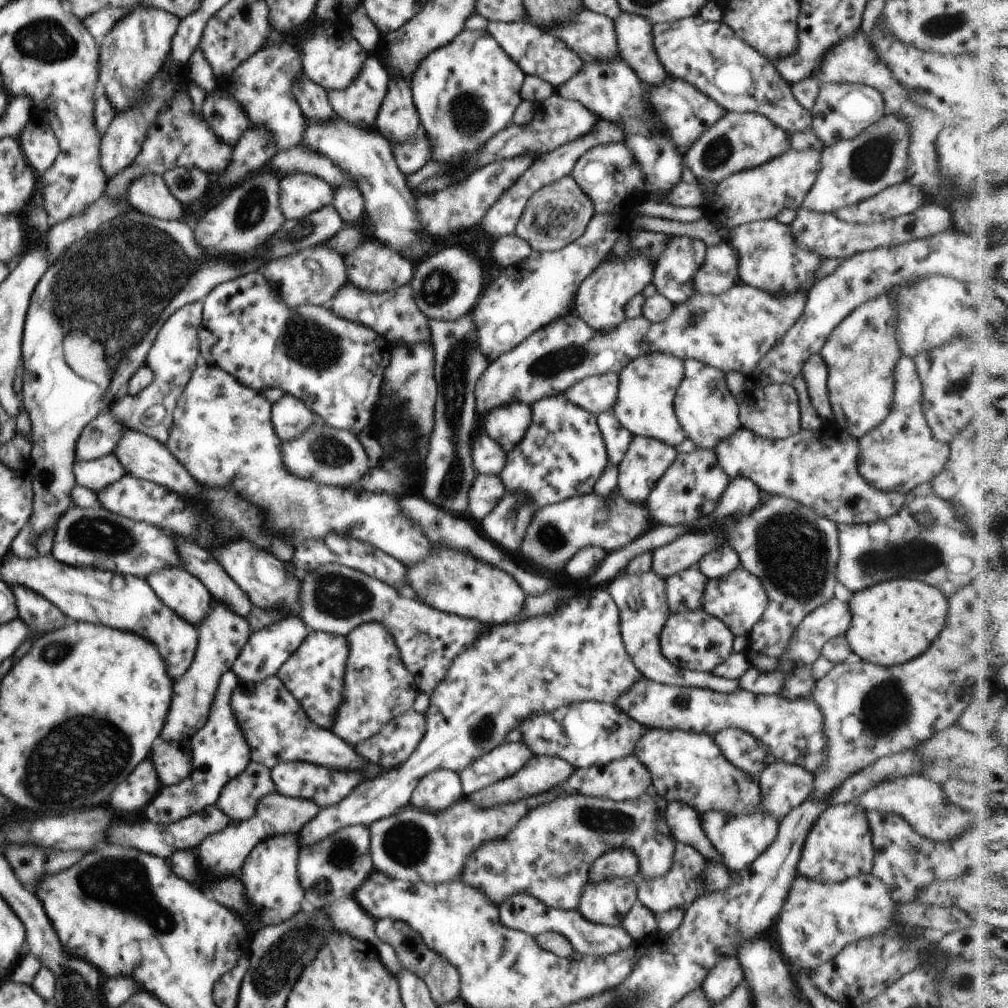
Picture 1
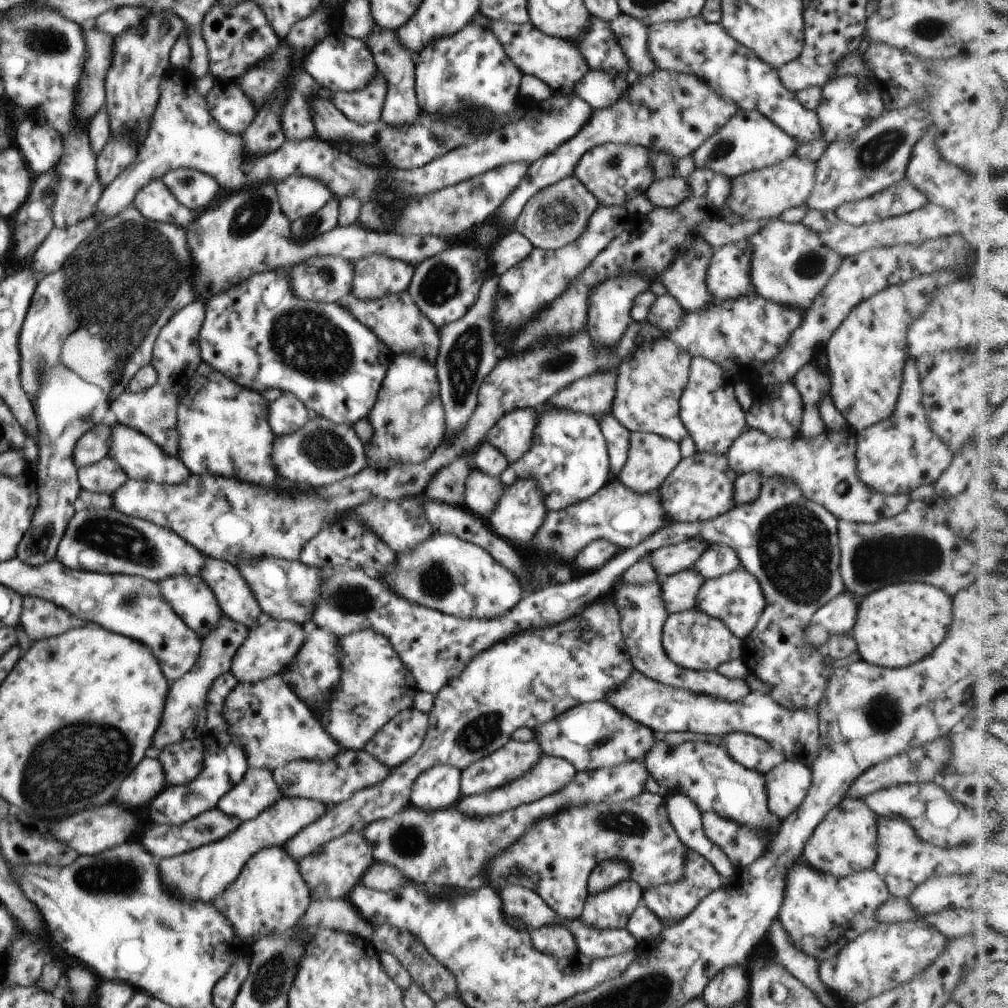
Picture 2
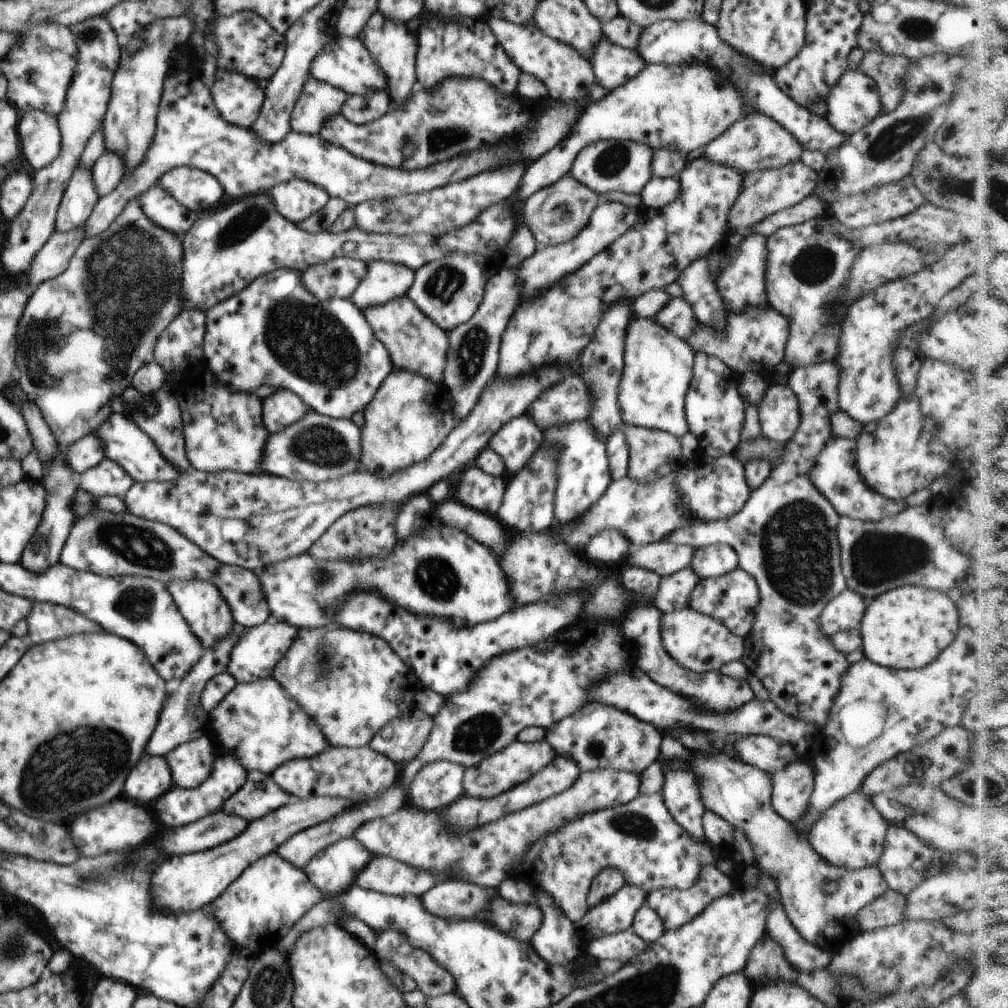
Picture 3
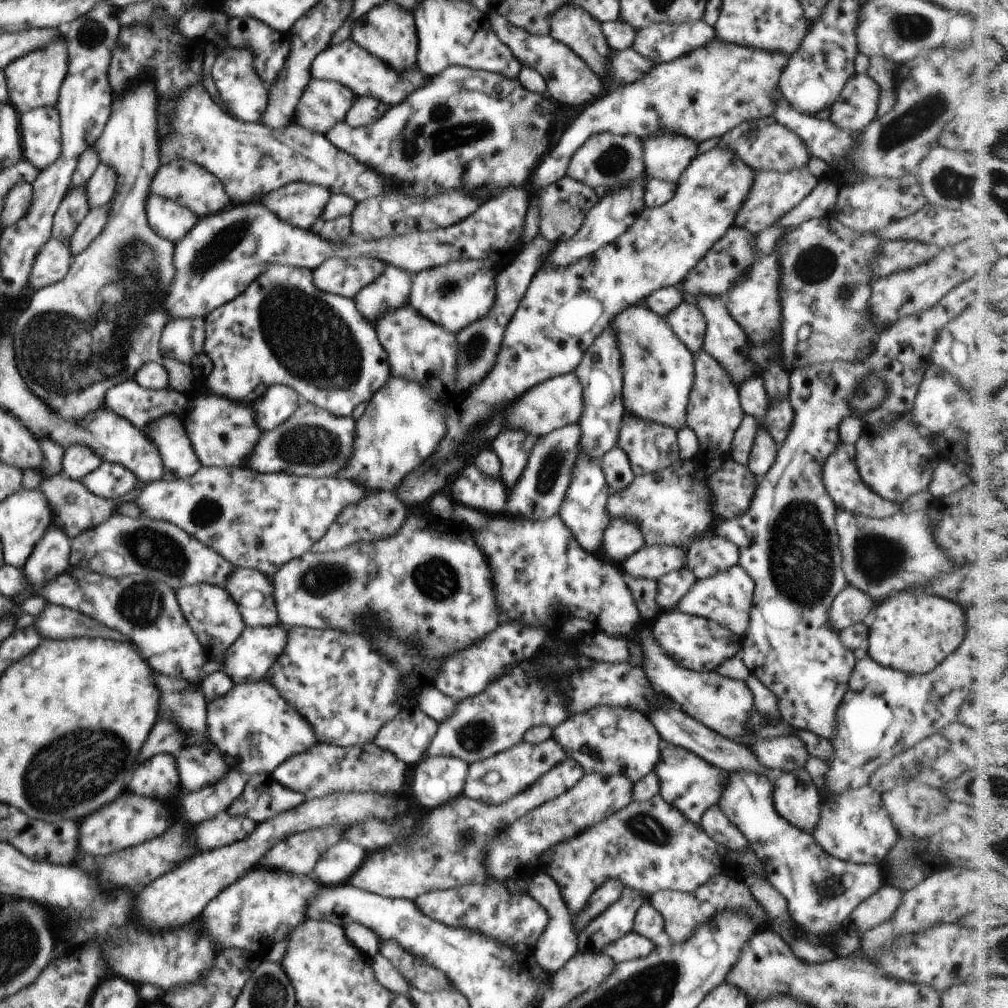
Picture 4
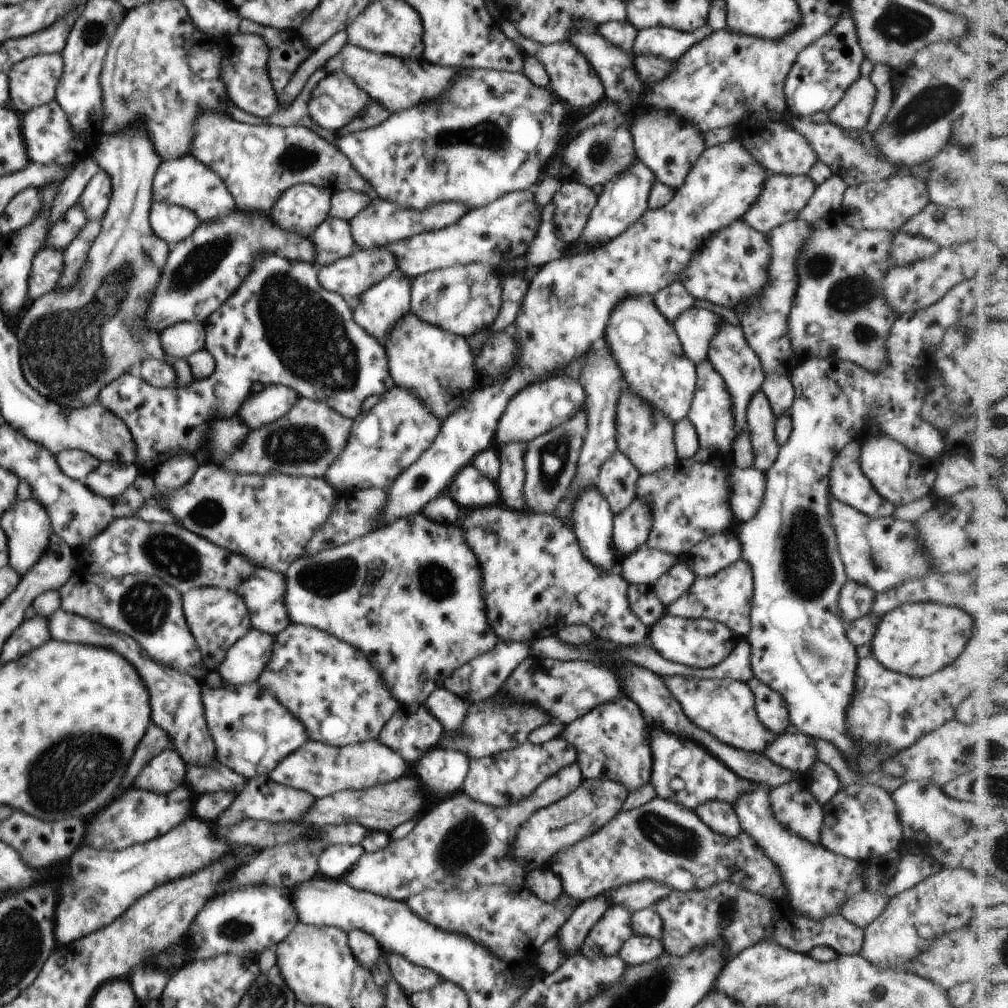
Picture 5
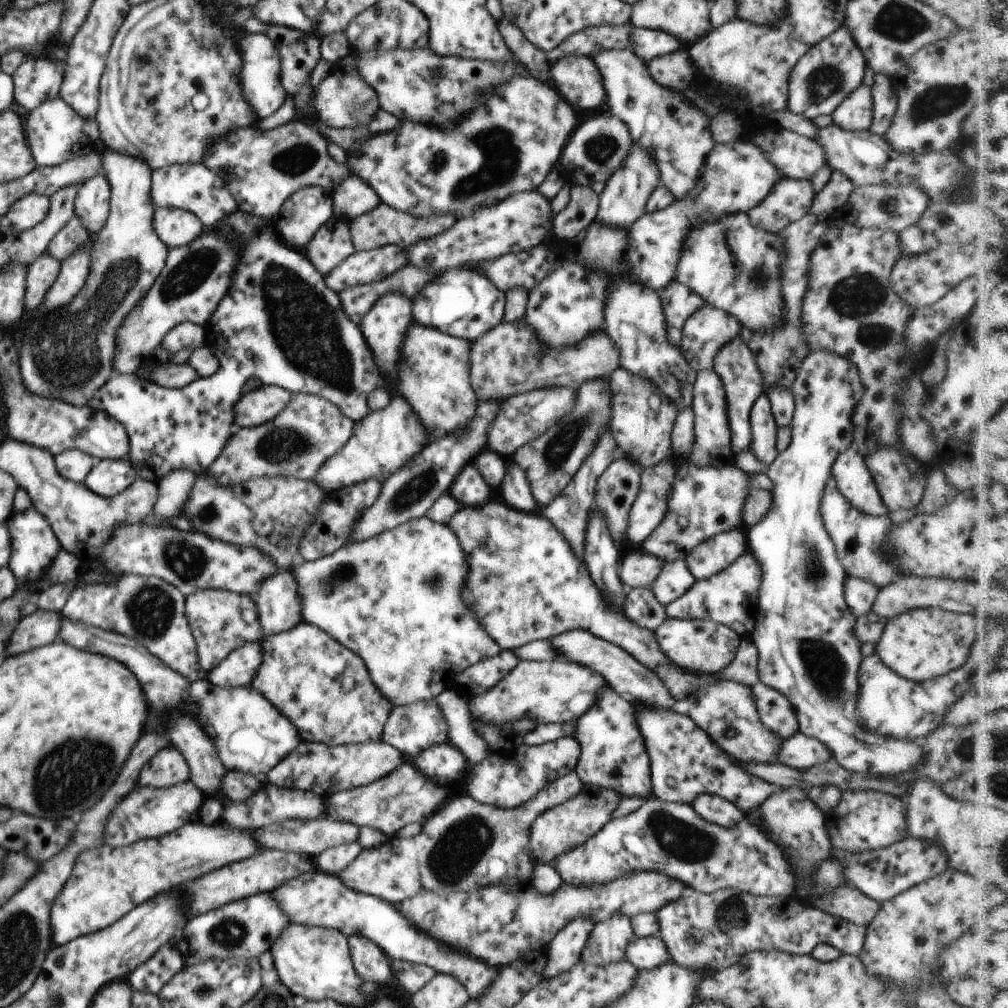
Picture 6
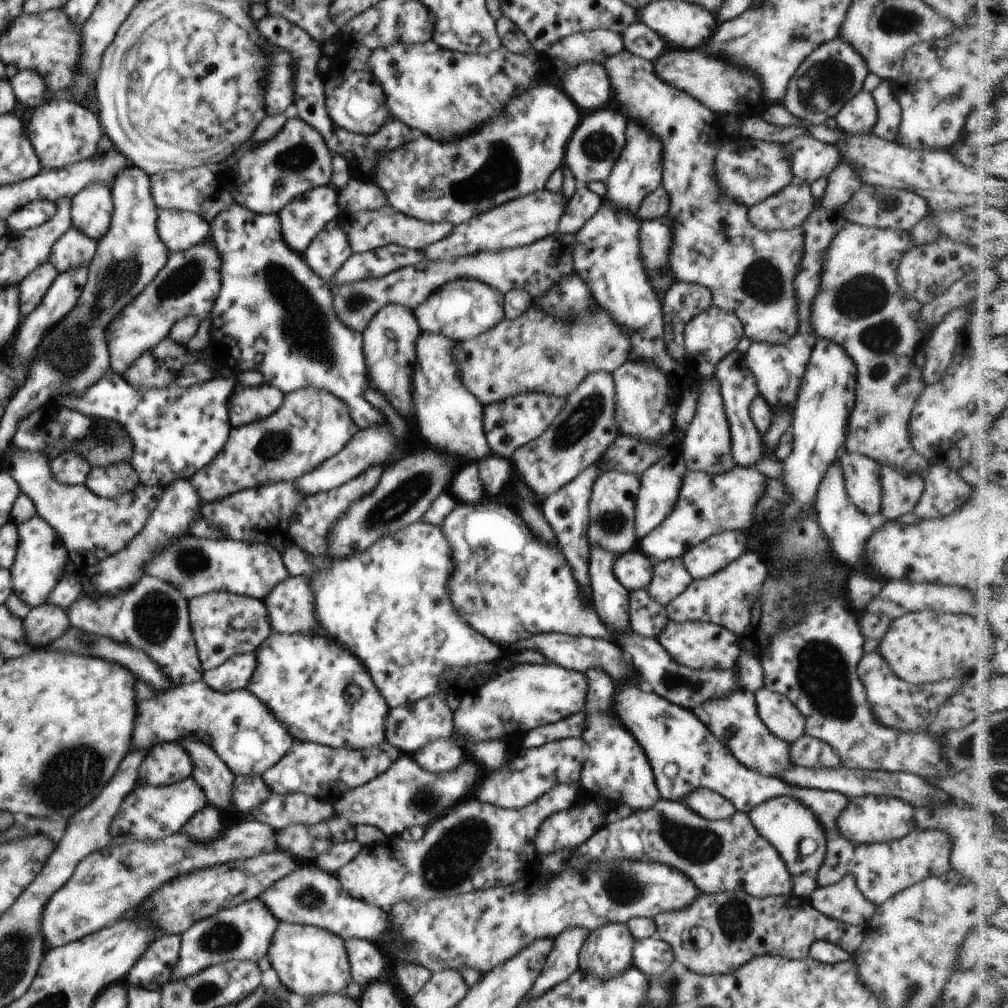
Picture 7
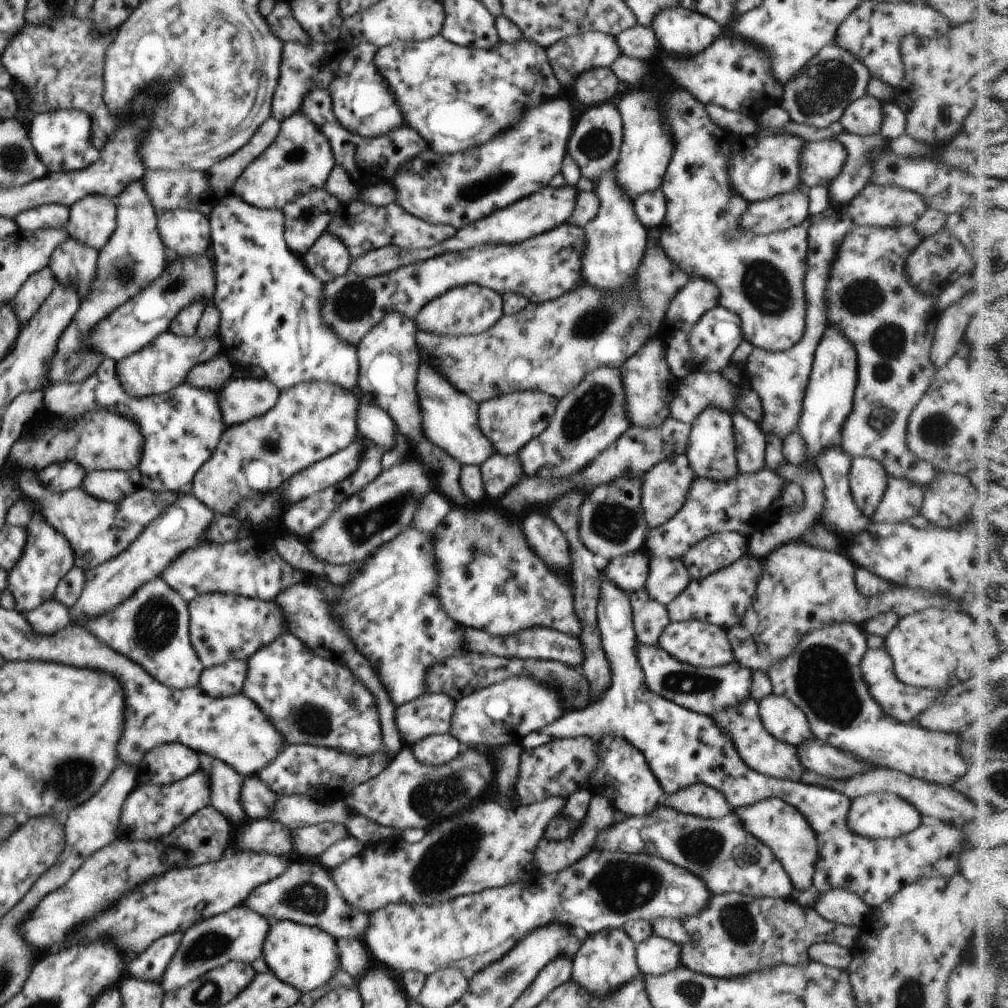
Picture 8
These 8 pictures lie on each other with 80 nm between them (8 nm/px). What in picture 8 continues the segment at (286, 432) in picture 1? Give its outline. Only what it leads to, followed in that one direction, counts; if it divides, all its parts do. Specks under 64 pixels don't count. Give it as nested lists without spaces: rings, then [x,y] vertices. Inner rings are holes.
[[[237,374],[218,395],[218,404],[226,426],[237,425],[262,416],[278,400],[278,388],[266,378],[240,378]]]

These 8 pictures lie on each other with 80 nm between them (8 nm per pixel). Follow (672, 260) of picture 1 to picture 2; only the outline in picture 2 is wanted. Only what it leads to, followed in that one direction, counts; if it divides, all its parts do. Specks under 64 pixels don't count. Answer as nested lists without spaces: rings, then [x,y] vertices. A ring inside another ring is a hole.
[[[696,240],[684,256],[676,258],[674,264],[658,276],[658,282],[687,312],[706,310],[710,300],[715,301],[706,288],[706,272],[713,252],[704,240]]]

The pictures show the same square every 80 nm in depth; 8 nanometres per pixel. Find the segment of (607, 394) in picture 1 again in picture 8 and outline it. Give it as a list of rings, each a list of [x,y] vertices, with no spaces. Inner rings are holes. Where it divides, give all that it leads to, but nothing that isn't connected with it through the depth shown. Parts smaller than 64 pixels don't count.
[[[512,392],[508,396],[498,396],[479,404],[478,420],[480,430],[488,437],[498,454],[514,455],[536,436],[540,436],[558,406],[559,399],[542,392]]]

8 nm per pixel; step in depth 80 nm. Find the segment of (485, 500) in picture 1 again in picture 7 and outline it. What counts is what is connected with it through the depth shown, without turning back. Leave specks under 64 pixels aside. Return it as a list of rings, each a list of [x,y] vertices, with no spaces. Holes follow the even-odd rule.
[[[476,462],[462,464],[456,470],[456,474],[451,480],[452,494],[468,504],[479,504],[485,496],[485,489],[479,476]]]

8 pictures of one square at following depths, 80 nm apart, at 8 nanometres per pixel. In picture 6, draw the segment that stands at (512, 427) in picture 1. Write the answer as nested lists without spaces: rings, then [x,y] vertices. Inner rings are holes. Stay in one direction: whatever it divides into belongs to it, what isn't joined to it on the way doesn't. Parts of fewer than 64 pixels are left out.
[[[520,466],[506,468],[506,478],[502,482],[502,498],[516,510],[526,513],[540,511],[540,506],[536,506],[524,470]]]

